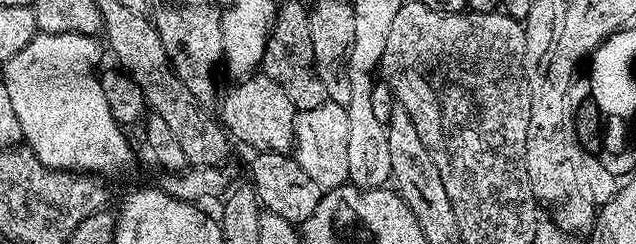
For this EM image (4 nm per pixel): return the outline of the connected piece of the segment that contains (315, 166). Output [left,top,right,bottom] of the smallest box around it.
[293,101,349,191]

